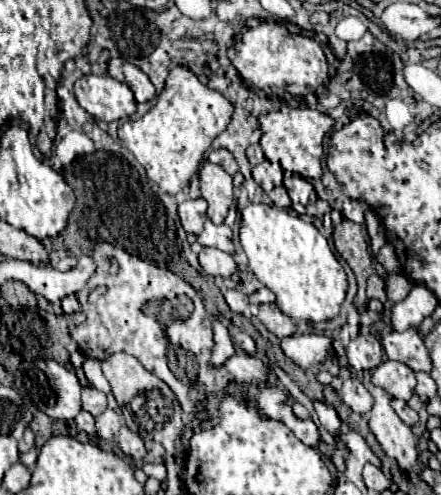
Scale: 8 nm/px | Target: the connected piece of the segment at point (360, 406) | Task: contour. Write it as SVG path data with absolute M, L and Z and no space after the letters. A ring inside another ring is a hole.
M355 377L343 381L341 399L343 399L343 403L345 403L351 411L355 411L355 413L359 413L359 415L365 415L365 413L371 409L371 405L373 405L371 393L369 393L369 391L363 387L363 383L361 383L359 379L355 379Z

